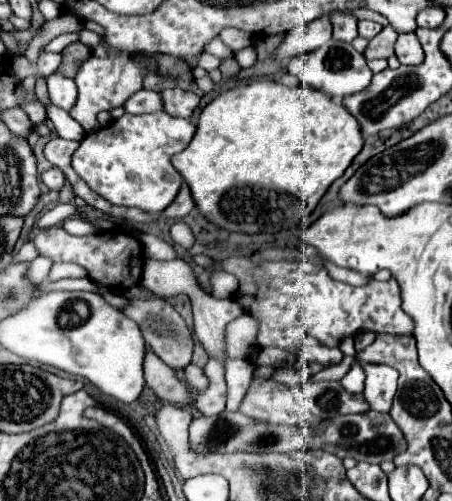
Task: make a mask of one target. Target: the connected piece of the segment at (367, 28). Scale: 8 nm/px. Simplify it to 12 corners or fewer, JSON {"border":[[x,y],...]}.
{"border":[[359,20],[359,36],[371,40],[381,32],[381,24]]}

